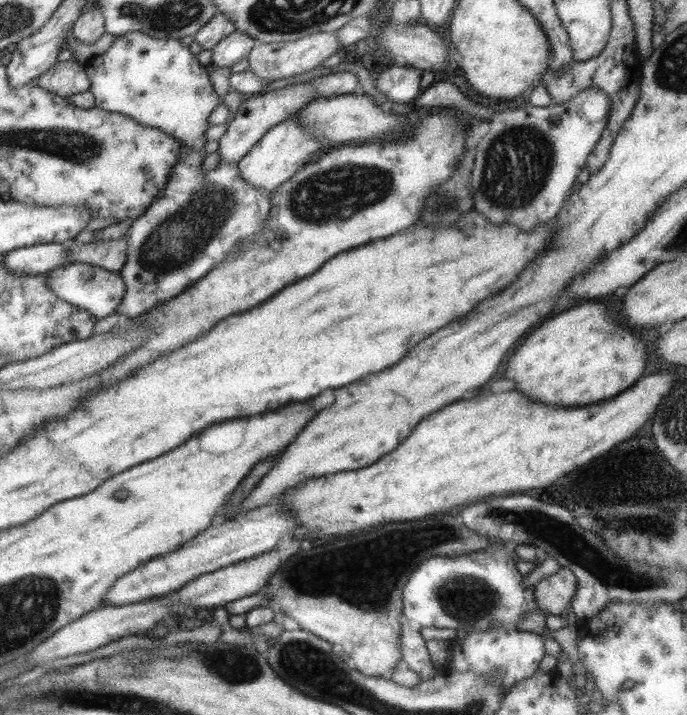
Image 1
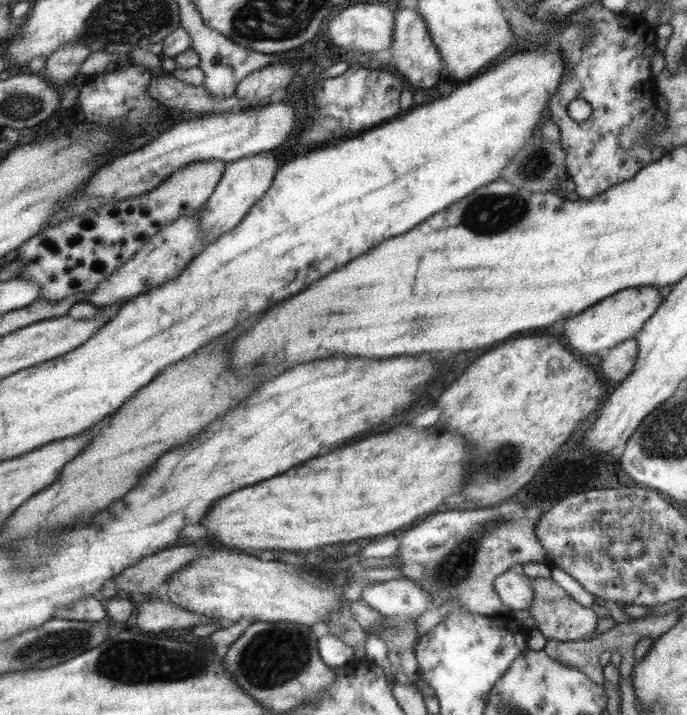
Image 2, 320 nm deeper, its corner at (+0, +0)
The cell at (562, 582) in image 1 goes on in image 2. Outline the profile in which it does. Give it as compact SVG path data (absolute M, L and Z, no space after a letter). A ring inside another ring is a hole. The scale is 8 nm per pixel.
M507 569L503 574L495 577L492 587L499 597L499 601L509 608L509 612L529 608L533 600L531 578L512 569Z

